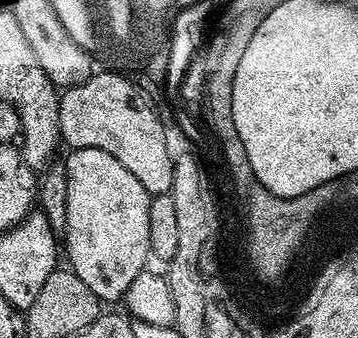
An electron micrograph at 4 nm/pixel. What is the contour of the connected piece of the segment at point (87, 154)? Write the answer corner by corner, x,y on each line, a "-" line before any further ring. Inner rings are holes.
75,147
69,154
70,156
65,156
64,159
66,172
68,173
68,213
66,214
66,229
64,232
64,255
65,258
66,255
70,258
69,270
74,271
76,277
80,277
80,281
84,281
84,285
88,285
88,289
92,289
92,293
96,293
98,300
121,300
132,285
132,281
136,281
136,277
141,271
147,270
148,263
146,263
146,259
151,258
150,242
148,241
148,205
152,197
146,192
144,185
140,185
140,181
136,181
136,177
132,177
132,173
128,173
128,169
124,169
124,165
120,165
120,161
116,161
116,157
112,157
112,153
104,153
104,149
80,149

